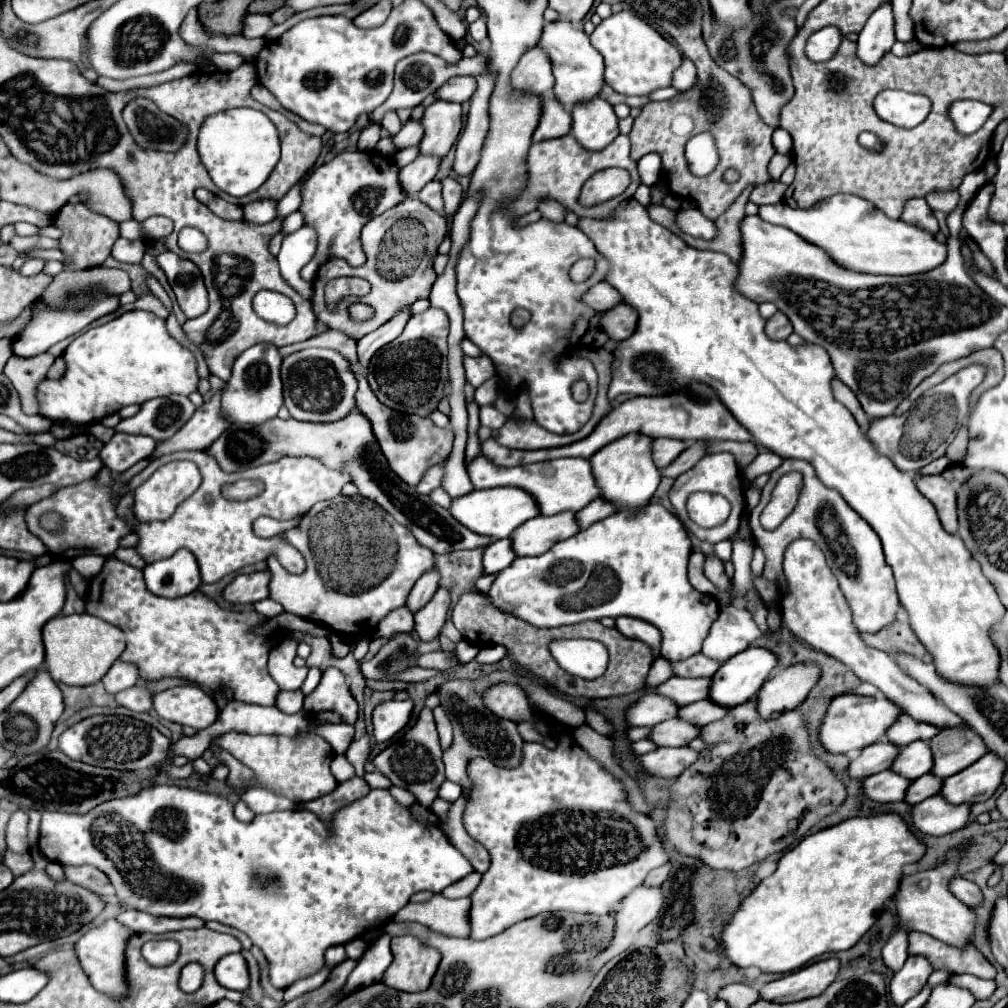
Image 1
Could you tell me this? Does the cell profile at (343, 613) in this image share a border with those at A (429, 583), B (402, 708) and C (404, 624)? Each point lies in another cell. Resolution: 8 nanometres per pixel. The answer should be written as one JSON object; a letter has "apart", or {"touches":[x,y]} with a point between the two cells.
{"A":{"touches":[414,583]},"B":"apart","C":{"touches":[385,616]}}

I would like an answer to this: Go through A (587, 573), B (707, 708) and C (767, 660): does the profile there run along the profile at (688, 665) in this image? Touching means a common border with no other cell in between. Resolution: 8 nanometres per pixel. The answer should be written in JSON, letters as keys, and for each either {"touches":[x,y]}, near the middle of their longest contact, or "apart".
{"A":{"touches":[691,655]},"B":"apart","C":{"touches":[715,671]}}

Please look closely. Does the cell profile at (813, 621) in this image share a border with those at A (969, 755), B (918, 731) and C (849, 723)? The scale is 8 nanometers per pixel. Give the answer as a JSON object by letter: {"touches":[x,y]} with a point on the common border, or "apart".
{"A":{"touches":[951,727]},"B":{"touches":[919,721]},"C":{"touches":[891,701]}}

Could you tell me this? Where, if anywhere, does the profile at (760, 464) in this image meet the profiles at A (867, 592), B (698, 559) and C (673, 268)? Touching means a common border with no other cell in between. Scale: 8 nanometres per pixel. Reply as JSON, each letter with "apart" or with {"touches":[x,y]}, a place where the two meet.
{"A":{"touches":[777,467]},"B":"apart","C":{"touches":[774,452]}}

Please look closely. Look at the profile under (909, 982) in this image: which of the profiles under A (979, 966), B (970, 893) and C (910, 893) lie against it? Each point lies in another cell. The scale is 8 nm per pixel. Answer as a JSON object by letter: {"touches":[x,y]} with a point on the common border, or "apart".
{"A":{"touches":[925,958]},"B":"apart","C":"apart"}

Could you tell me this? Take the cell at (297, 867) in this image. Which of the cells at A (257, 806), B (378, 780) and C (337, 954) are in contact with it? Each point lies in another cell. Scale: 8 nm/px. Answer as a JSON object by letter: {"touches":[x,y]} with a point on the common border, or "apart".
{"A":{"touches":[276,811]},"B":{"touches":[379,788]},"C":{"touches":[327,948]}}

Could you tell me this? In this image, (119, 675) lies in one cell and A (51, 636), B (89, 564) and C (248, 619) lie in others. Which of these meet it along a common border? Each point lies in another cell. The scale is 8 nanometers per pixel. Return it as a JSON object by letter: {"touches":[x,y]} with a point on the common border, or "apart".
{"A":{"touches":[109,669]},"B":"apart","C":{"touches":[134,663]}}

